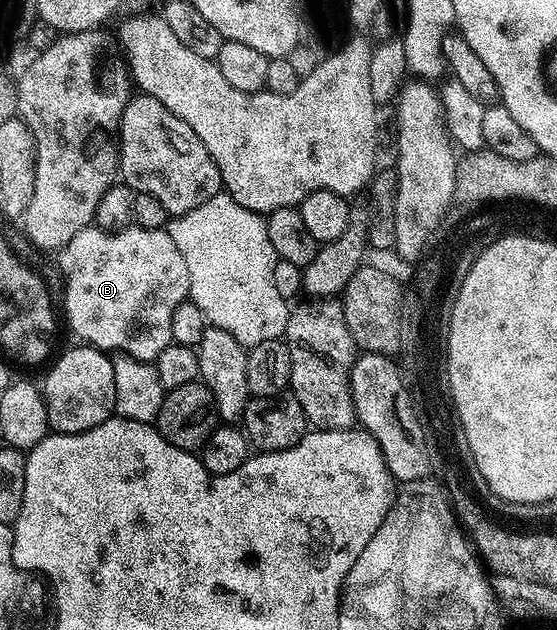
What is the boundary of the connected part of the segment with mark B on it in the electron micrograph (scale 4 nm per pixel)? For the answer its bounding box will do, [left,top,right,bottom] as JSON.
[57,227,190,363]

